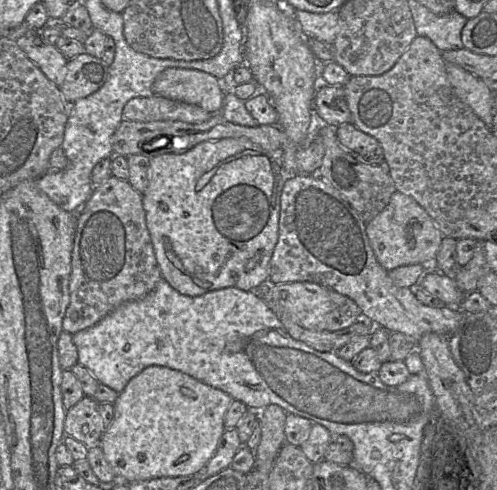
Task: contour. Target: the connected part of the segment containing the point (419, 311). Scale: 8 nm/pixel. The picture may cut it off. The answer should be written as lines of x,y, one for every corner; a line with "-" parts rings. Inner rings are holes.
296,175
288,178
281,192
278,240
270,264
269,279
275,284
297,281
318,283
351,298
360,308
362,318
389,331
403,333
415,342
426,333
449,337
458,327
464,312
459,308
435,308
424,305
410,287
399,287
377,261
366,232
366,222
352,205
319,175

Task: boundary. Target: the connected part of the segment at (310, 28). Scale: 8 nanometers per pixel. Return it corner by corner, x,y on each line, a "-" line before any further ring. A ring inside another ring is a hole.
295,10
296,19
299,21
305,38
334,43
338,33
338,10
327,13
311,13

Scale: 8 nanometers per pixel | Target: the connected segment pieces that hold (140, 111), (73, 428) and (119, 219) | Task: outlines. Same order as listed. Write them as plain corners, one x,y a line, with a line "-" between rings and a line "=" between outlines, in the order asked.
161,96
139,97
129,100
122,112
124,121
155,122
182,121
202,123
211,114
196,105
167,99
=
84,395
66,410
64,434
80,441
87,448
99,444
106,429
98,411
98,404
94,398
=
111,176
96,186
89,199
79,209
76,220
77,230
69,282
70,303
62,321
63,331
72,335
96,325
123,303
144,297
162,279
146,226
142,195
128,181

